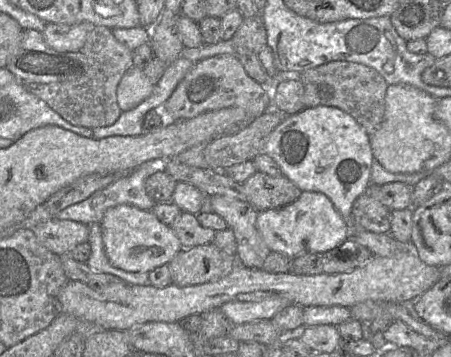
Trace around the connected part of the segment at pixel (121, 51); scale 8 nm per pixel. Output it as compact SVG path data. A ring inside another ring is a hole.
M95 26L88 34L80 50L87 58L88 69L81 77L51 84L23 83L26 90L45 101L72 125L91 129L113 125L122 113L117 102L117 87L124 74L133 67L133 51L117 40L112 30Z

